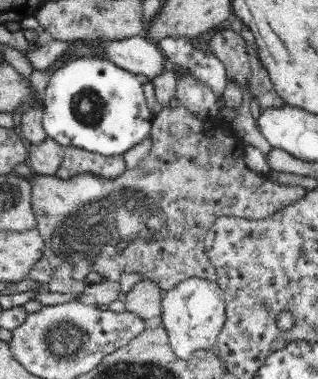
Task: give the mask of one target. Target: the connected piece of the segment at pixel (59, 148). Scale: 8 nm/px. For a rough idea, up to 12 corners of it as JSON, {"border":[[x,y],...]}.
{"border":[[46,137],[28,144],[28,166],[53,175],[64,158],[64,146]]}

